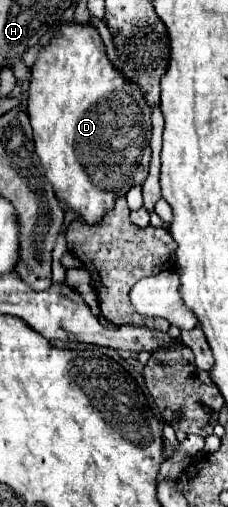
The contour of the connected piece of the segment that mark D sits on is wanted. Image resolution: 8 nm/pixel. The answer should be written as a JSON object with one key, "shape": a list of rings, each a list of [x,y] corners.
{"shape":[[[63,23],[59,25],[59,29],[55,31],[55,37],[51,39],[51,43],[39,53],[37,61],[31,67],[33,71],[33,79],[29,85],[29,101],[27,101],[27,113],[31,119],[31,127],[33,127],[33,141],[35,141],[35,153],[45,169],[45,179],[53,185],[53,191],[57,195],[57,199],[71,211],[77,211],[77,217],[83,219],[87,225],[97,225],[101,223],[101,219],[105,217],[105,213],[109,209],[113,209],[115,201],[119,197],[125,197],[127,191],[133,185],[141,185],[147,179],[149,173],[149,159],[151,159],[151,149],[149,149],[149,139],[151,139],[151,109],[147,107],[143,93],[137,91],[137,87],[129,81],[125,81],[125,77],[121,77],[121,73],[115,73],[107,53],[105,53],[105,45],[99,37],[99,33],[91,27],[91,25],[77,25],[77,23]]]}

